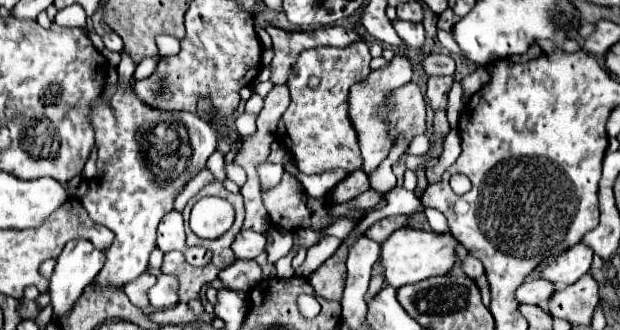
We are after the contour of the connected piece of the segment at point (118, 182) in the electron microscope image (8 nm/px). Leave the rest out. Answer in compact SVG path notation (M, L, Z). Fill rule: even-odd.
M132 89L116 91L110 101L102 97L92 103L92 125L96 131L98 143L98 173L90 179L90 191L80 201L82 207L88 211L90 219L108 227L114 233L114 241L108 249L104 249L106 263L102 273L96 275L96 285L100 287L122 287L128 281L136 279L148 269L148 255L156 247L156 227L160 219L172 211L172 203L176 195L186 187L186 183L198 173L208 157L216 151L218 145L218 131L212 123L206 123L198 115L192 113L166 113L144 105L140 99L134 97ZM158 123L178 123L184 125L188 131L188 143L192 147L192 155L188 157L188 167L182 171L180 177L158 183L152 171L146 167L146 155L142 151L140 141L134 135L144 125L158 125Z

